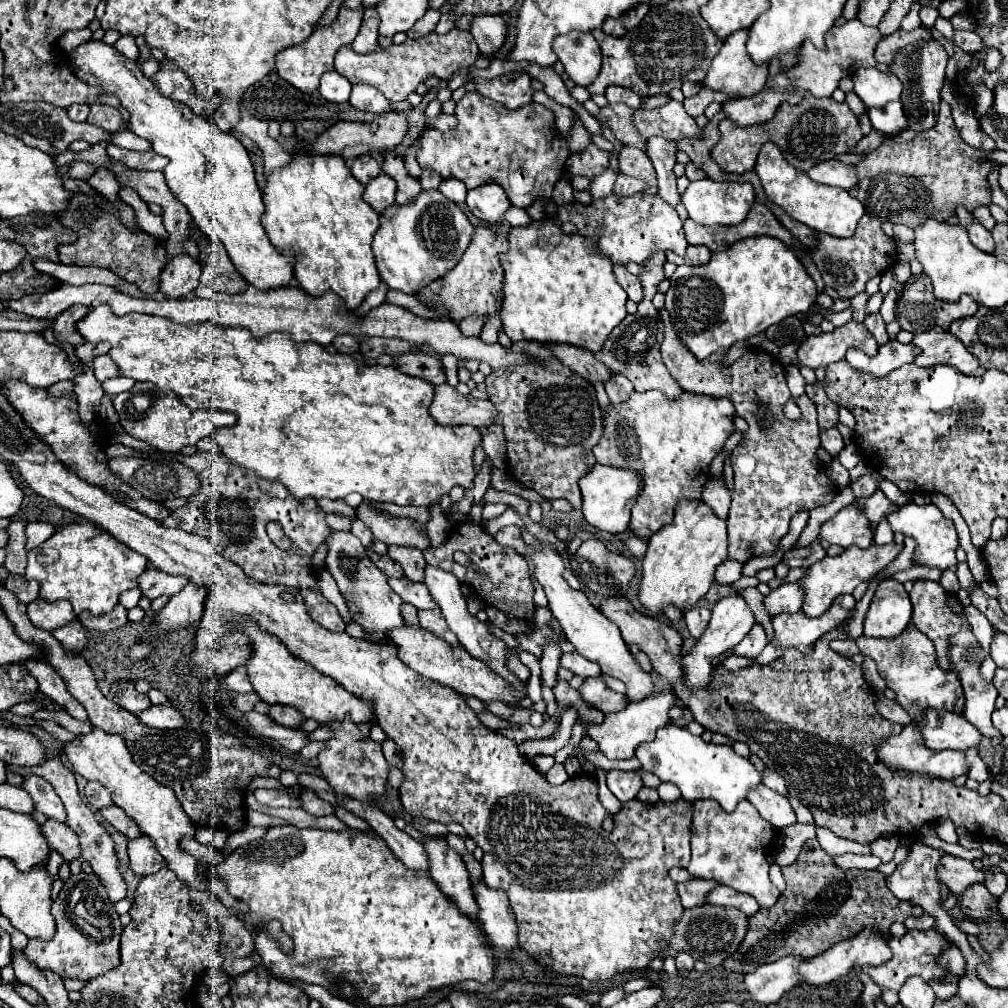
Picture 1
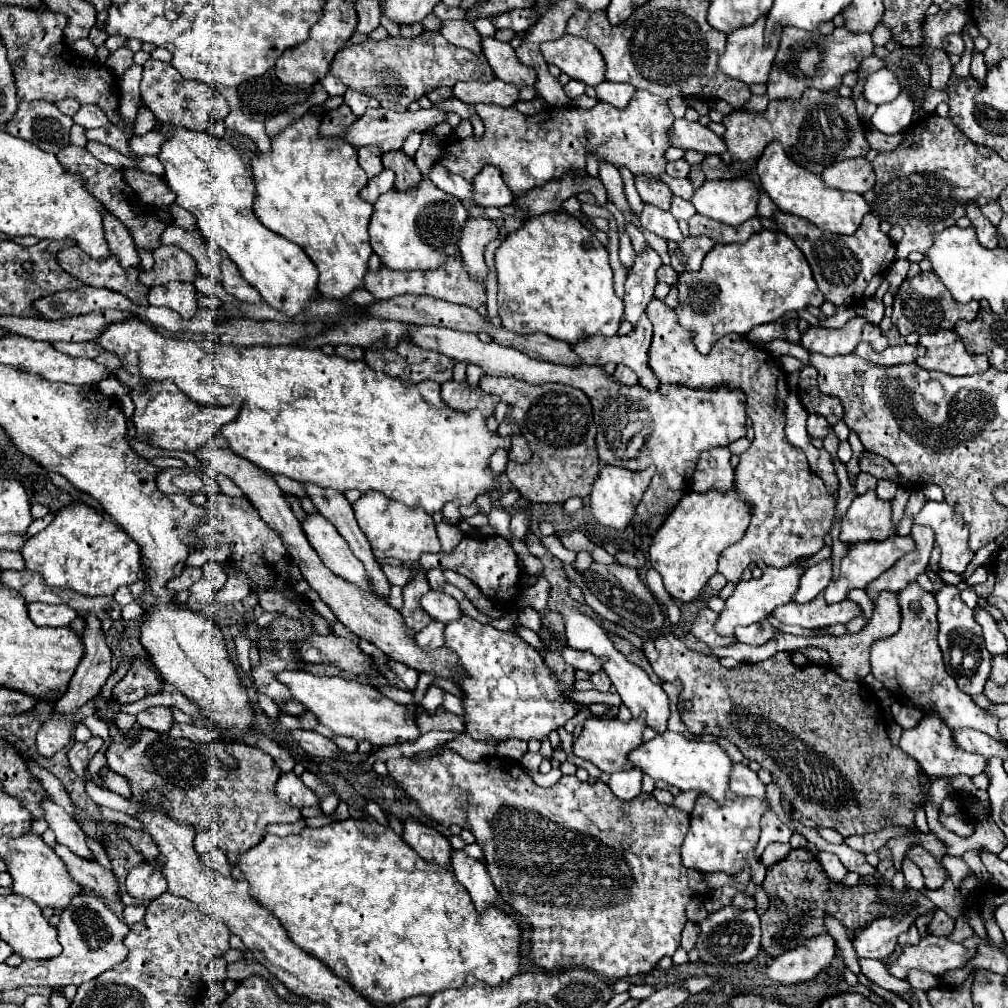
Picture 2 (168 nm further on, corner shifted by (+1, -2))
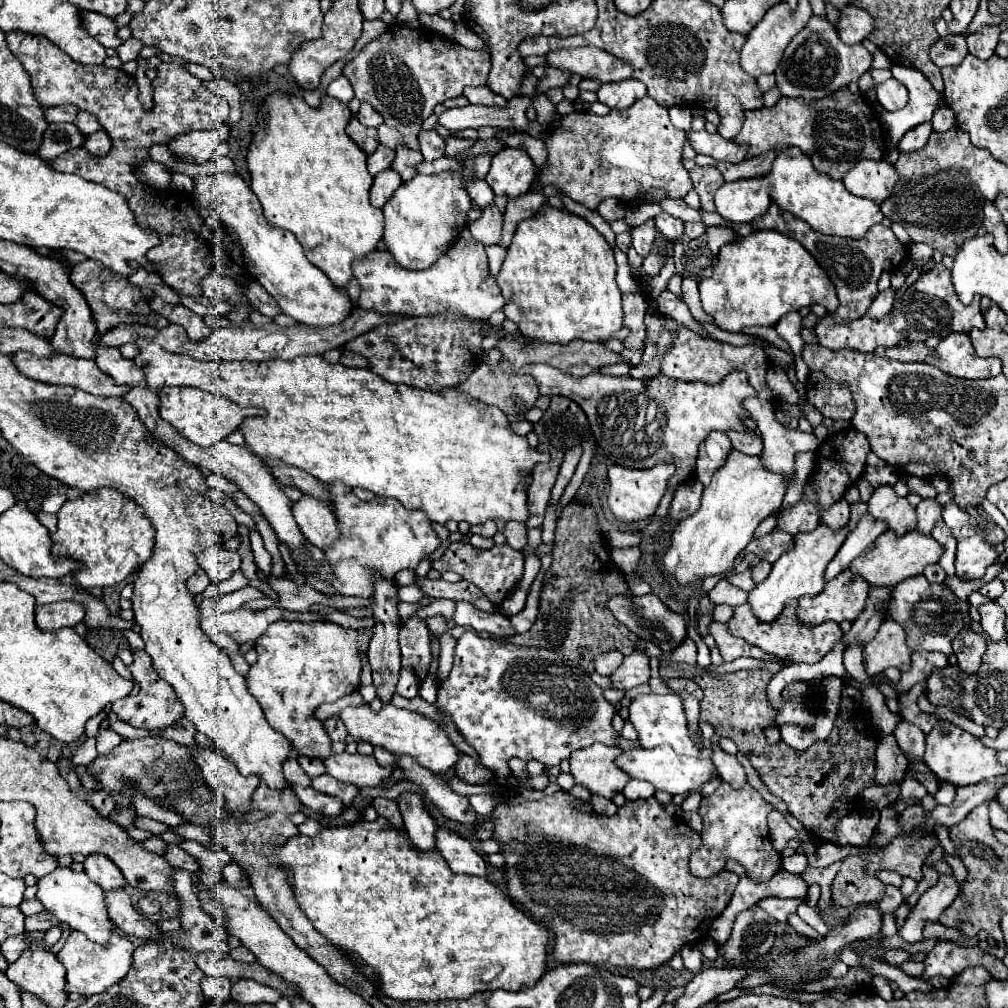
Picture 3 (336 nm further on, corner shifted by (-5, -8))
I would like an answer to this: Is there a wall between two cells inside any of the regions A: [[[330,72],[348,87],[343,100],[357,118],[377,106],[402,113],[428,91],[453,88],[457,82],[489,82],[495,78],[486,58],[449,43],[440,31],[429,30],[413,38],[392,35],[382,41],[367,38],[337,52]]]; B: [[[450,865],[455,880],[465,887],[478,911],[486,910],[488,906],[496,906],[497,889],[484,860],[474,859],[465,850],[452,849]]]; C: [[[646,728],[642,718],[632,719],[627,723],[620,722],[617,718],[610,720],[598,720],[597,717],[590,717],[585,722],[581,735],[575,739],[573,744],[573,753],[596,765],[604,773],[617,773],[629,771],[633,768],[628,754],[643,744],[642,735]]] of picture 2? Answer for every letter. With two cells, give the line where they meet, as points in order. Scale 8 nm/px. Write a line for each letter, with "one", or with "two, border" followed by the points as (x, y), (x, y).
A: two, border (348, 88), (359, 90), (364, 94), (372, 96), (380, 105)
B: one
C: one

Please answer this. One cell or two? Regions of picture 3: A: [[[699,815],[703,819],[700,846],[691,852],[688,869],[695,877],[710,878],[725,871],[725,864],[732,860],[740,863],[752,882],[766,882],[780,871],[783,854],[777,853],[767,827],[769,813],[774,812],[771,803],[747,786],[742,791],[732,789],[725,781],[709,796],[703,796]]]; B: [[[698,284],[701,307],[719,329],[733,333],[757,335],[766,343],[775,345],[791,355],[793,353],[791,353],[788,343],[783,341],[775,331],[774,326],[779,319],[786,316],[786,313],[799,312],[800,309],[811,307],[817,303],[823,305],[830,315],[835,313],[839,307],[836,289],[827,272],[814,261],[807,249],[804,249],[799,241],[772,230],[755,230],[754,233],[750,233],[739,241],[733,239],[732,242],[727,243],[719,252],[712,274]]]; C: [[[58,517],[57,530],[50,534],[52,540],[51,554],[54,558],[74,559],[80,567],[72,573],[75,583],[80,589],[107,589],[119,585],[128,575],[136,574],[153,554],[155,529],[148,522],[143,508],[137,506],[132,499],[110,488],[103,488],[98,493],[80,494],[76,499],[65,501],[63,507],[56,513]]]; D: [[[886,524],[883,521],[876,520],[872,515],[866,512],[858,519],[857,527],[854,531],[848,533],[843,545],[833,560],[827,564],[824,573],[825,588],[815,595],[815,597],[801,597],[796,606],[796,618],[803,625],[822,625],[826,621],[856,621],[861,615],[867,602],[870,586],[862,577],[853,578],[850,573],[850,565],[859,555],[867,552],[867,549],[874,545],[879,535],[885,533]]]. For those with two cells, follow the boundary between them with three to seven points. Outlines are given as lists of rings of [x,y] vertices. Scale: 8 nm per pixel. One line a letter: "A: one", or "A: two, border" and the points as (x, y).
A: one
B: two, border (773, 326), (747, 326), (740, 331)
C: one
D: two, border (849, 568), (837, 575), (825, 584)

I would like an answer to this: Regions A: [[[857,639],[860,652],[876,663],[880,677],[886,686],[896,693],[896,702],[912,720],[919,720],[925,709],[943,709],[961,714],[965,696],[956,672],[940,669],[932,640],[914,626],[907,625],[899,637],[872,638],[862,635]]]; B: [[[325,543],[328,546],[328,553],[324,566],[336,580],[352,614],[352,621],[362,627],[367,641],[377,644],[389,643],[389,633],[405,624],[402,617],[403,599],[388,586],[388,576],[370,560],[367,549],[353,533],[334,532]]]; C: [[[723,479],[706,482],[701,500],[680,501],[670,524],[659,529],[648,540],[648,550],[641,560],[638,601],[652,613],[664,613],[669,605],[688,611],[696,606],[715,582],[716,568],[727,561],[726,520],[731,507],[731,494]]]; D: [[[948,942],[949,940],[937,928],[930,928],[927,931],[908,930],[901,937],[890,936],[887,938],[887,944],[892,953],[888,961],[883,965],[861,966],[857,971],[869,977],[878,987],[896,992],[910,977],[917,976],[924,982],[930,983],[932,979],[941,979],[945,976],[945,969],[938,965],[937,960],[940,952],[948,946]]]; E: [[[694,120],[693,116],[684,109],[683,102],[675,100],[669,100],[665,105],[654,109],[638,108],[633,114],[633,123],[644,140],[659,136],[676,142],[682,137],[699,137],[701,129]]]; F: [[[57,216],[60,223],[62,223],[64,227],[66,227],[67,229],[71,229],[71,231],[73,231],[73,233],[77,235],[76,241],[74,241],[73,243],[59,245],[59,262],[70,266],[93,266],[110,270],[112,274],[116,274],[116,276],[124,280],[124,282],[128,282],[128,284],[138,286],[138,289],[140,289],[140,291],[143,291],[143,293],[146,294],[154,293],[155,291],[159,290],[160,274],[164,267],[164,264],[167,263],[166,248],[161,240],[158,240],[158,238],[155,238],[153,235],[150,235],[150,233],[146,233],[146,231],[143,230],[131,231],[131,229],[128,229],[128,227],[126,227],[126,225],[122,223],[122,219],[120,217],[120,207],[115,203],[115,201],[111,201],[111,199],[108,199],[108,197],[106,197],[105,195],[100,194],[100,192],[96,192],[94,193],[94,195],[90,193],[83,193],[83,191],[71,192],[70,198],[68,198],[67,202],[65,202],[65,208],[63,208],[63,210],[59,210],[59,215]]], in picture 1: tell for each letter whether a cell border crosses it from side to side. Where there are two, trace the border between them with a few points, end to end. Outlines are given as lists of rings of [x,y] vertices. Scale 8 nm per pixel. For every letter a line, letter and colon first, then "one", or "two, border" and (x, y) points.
A: one
B: one
C: two, border (701, 499), (717, 516), (725, 520)
D: one
E: one
F: one

